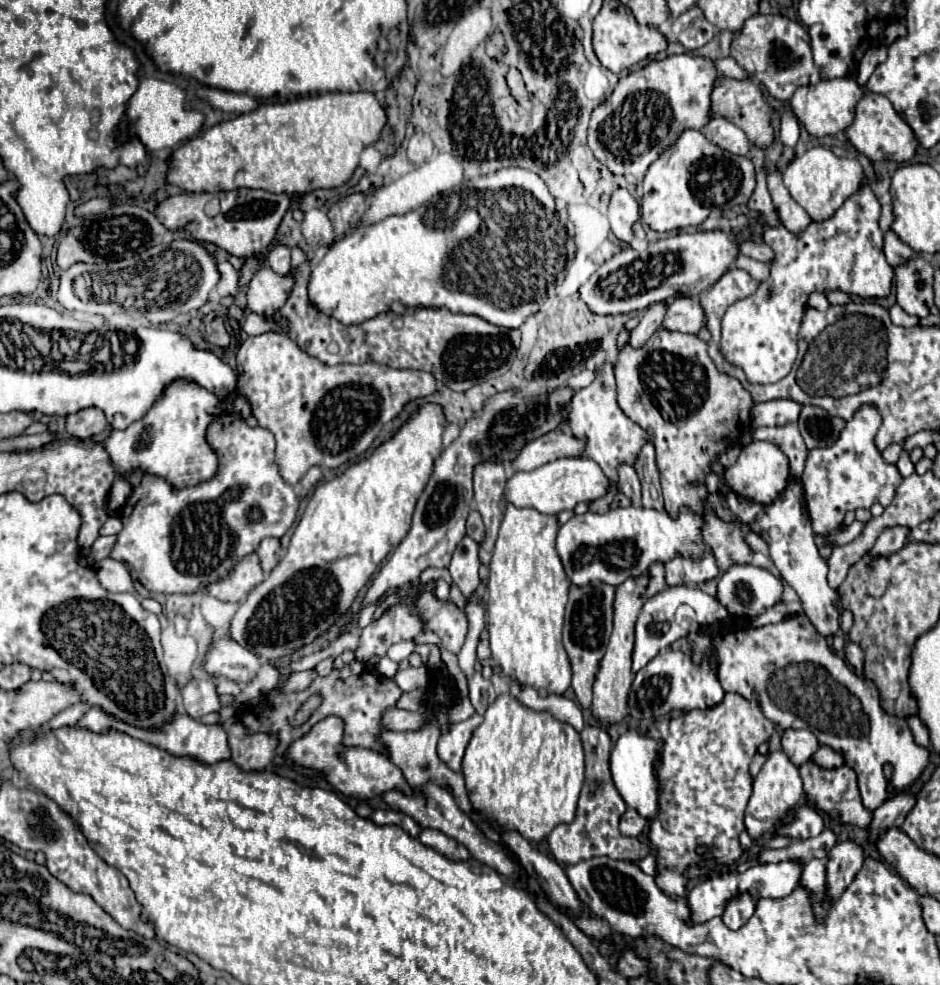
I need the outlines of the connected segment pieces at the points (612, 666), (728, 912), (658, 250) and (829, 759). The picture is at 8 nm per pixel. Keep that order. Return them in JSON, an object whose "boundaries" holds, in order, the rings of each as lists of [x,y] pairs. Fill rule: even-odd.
{"boundaries":[[[[653,563],[641,577],[631,577],[625,583],[617,587],[615,593],[615,619],[613,619],[613,633],[607,645],[607,651],[603,659],[599,661],[599,671],[595,675],[593,683],[593,701],[591,701],[591,711],[593,717],[601,725],[613,725],[619,723],[627,715],[627,695],[629,695],[629,685],[633,681],[633,671],[631,671],[631,651],[633,651],[633,635],[635,635],[635,621],[645,605],[645,601],[659,591],[665,589],[665,567],[663,563]]],[[[741,895],[739,899],[733,899],[723,913],[723,923],[729,929],[739,929],[743,923],[746,923],[755,912],[756,903],[749,895]]],[[[699,231],[699,233],[677,233],[673,237],[659,239],[651,245],[651,249],[647,247],[643,251],[627,247],[621,253],[607,259],[579,287],[579,299],[595,315],[617,315],[647,309],[653,301],[665,301],[677,295],[695,297],[703,289],[713,285],[713,281],[717,281],[717,277],[721,277],[721,273],[729,269],[729,265],[735,261],[739,253],[737,249],[739,239],[743,237],[727,231]],[[701,241],[709,241],[709,247],[701,245]],[[665,257],[671,259],[669,269],[673,271],[669,273],[661,273],[661,261],[665,261]]],[[[819,745],[819,749],[813,753],[813,763],[817,763],[819,767],[831,769],[831,767],[841,767],[843,765],[843,757],[841,753],[837,753],[835,749],[827,747],[827,745]]]]}

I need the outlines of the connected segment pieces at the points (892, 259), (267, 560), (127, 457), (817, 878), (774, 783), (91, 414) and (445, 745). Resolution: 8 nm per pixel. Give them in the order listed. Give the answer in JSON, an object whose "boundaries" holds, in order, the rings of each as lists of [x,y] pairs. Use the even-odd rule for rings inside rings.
{"boundaries":[[[[893,231],[885,233],[885,257],[891,267],[899,267],[909,259],[919,257],[917,251],[913,251],[909,245],[905,245]]],[[[269,537],[269,539],[263,539],[259,549],[257,549],[257,555],[261,559],[261,567],[265,573],[271,573],[273,567],[277,565],[277,549],[279,549],[279,539],[275,537]]],[[[175,381],[139,421],[123,431],[111,431],[103,443],[111,457],[111,465],[119,475],[129,475],[131,471],[141,469],[163,477],[173,489],[193,487],[211,479],[219,469],[219,457],[207,443],[207,427],[219,413],[233,411],[233,399],[233,393],[221,399],[197,383]]],[[[827,857],[825,859],[811,859],[803,867],[803,875],[801,875],[801,885],[813,893],[813,907],[815,907],[815,915],[819,921],[823,921],[823,917],[825,917],[825,909],[823,909],[825,877],[827,877],[825,865],[827,865]]],[[[775,751],[767,755],[767,761],[753,783],[753,793],[745,809],[745,829],[753,841],[761,839],[769,829],[773,829],[779,821],[787,817],[787,813],[799,805],[803,799],[803,783],[799,777],[799,769],[785,757],[785,753]]],[[[87,407],[87,409],[81,409],[67,417],[67,431],[71,437],[89,439],[89,437],[101,433],[105,427],[107,427],[105,413],[97,407]]],[[[473,715],[461,723],[455,723],[445,735],[441,735],[439,743],[437,743],[437,755],[441,757],[441,761],[447,763],[449,769],[453,771],[461,771],[461,759],[465,753],[465,747],[469,743],[469,737],[473,735],[473,729],[483,721],[481,715]]]]}

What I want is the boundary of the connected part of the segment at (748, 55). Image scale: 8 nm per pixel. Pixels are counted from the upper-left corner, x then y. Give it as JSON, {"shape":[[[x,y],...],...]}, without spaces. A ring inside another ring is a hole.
{"shape":[[[753,15],[745,21],[739,37],[731,43],[731,55],[737,63],[757,79],[771,97],[779,101],[789,101],[797,87],[811,83],[811,73],[815,69],[809,33],[807,29],[783,15]]]}

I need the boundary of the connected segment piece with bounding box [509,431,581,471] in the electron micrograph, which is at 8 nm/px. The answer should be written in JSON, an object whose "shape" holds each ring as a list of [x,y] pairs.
{"shape":[[[549,431],[539,439],[525,443],[517,453],[517,457],[509,463],[509,467],[515,471],[533,471],[555,459],[571,457],[573,453],[577,453],[577,449],[581,449],[581,445],[577,445],[573,437],[565,437],[565,433]]]}

